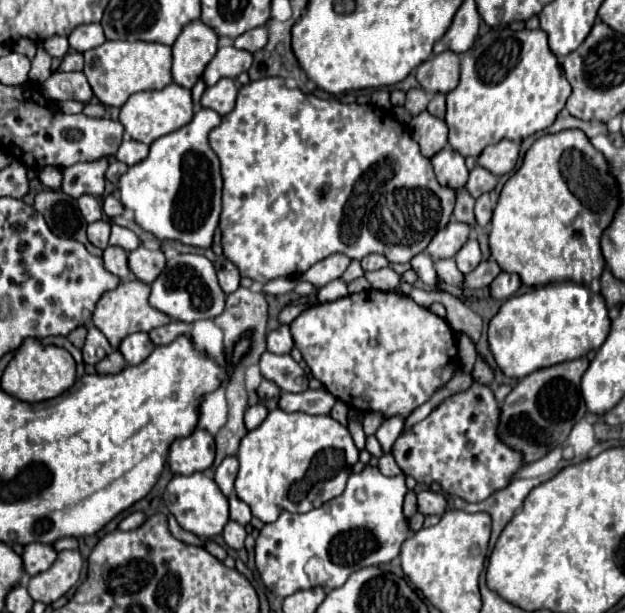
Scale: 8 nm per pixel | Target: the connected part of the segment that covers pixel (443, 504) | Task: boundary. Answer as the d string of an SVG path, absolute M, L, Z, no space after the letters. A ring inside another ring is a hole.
M421 491L417 493L417 505L423 515L443 515L447 511L447 499L443 493Z

